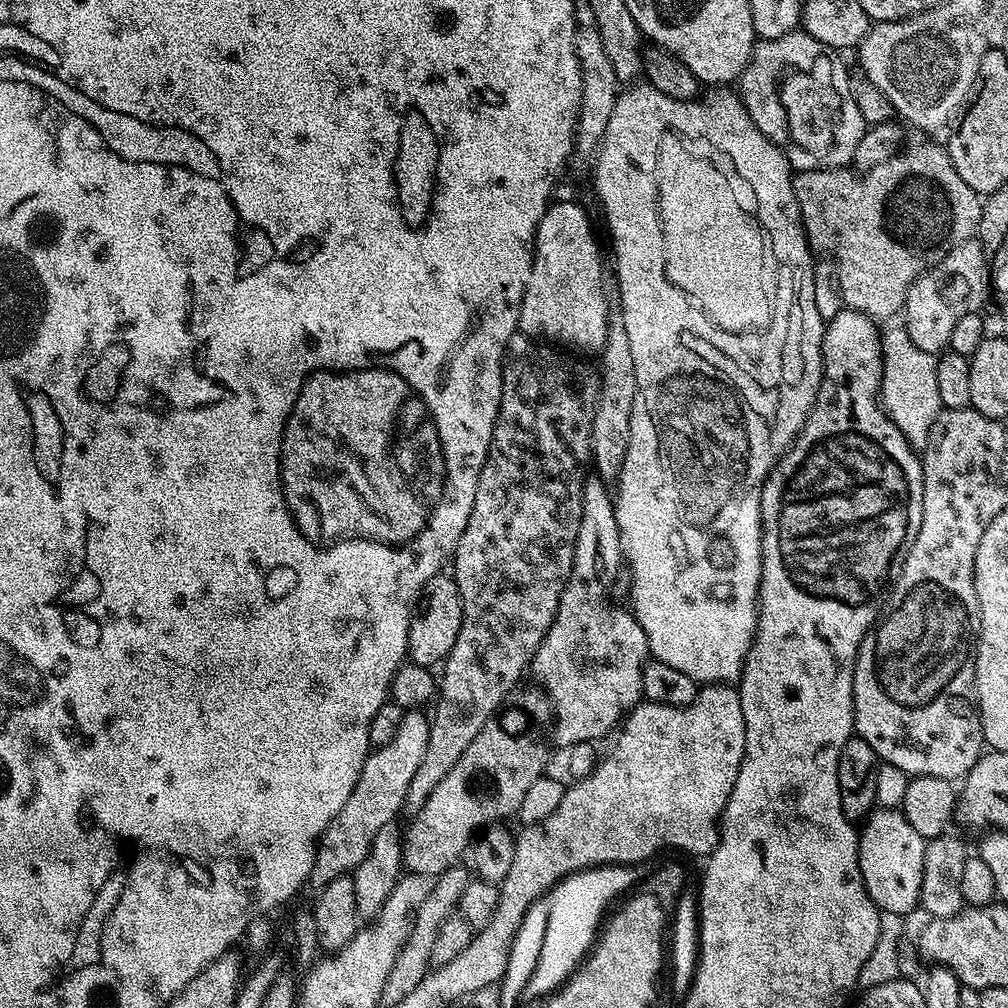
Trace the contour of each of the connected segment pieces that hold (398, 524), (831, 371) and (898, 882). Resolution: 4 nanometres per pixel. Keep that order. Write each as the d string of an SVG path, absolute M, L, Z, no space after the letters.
M388 368L321 370L305 380L296 399L296 416L292 416L292 424L288 424L288 440L284 440L284 466L292 468L290 507L292 516L300 516L300 528L304 528L304 535L324 532L324 536L340 536L340 532L360 532L360 536L380 536L380 540L404 540L404 536L412 536L412 532L424 524L424 516L428 516L428 508L432 508L432 500L436 500L436 492L440 492L440 484L436 484L436 464L416 464L418 397L415 392L406 391L403 383L396 382L392 388L392 380L394 374Z
M845 307L836 317L827 321L824 330L824 377L820 384L832 388L832 404L844 404L844 408L881 408L880 383L884 374L884 354L880 349L882 337L877 321L871 316Z
M876 808L868 813L858 832L860 838L860 873L862 882L870 894L870 898L881 913L889 912L907 917L908 912L917 911L922 890L922 866L926 858L924 836L906 822L904 813L895 808Z

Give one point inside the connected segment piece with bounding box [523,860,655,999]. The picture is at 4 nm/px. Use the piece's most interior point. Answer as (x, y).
(579, 900)

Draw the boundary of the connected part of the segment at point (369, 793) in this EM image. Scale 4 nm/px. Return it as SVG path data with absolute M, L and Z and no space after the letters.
M408 710L402 722L398 722L398 730L388 745L369 751L362 774L354 790L350 790L350 798L346 798L346 806L338 810L316 845L314 866L308 875L308 884L314 886L313 889L319 890L334 882L334 878L352 874L370 852L378 830L401 815L406 786L410 786L422 757L426 755L426 738L430 738L429 717L423 711Z

